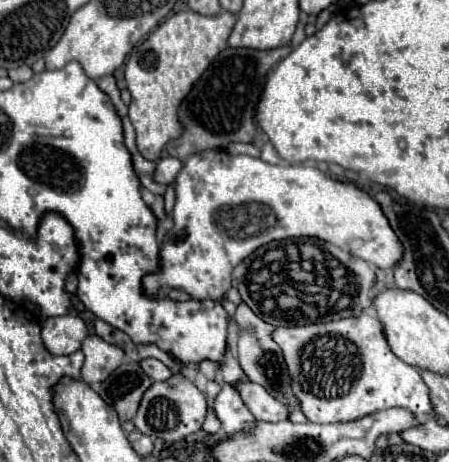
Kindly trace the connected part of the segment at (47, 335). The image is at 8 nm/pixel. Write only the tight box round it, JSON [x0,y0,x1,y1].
[41,313,87,355]

